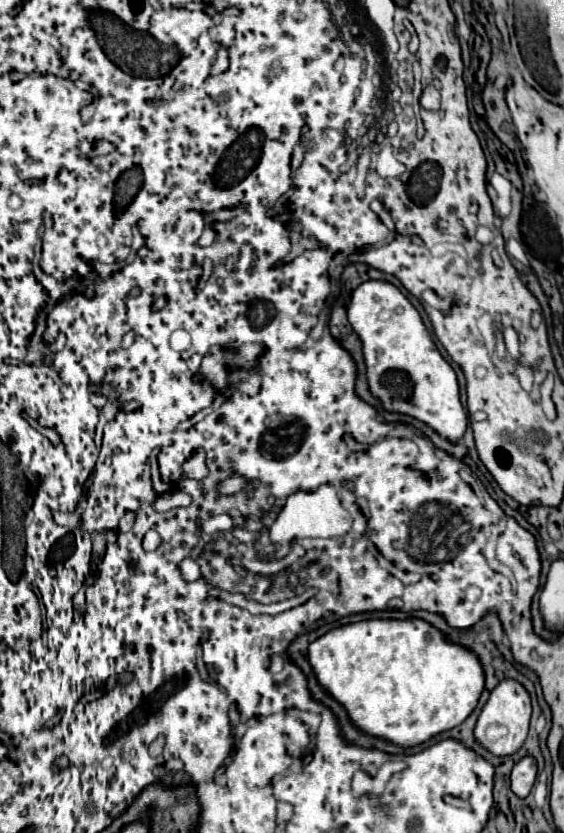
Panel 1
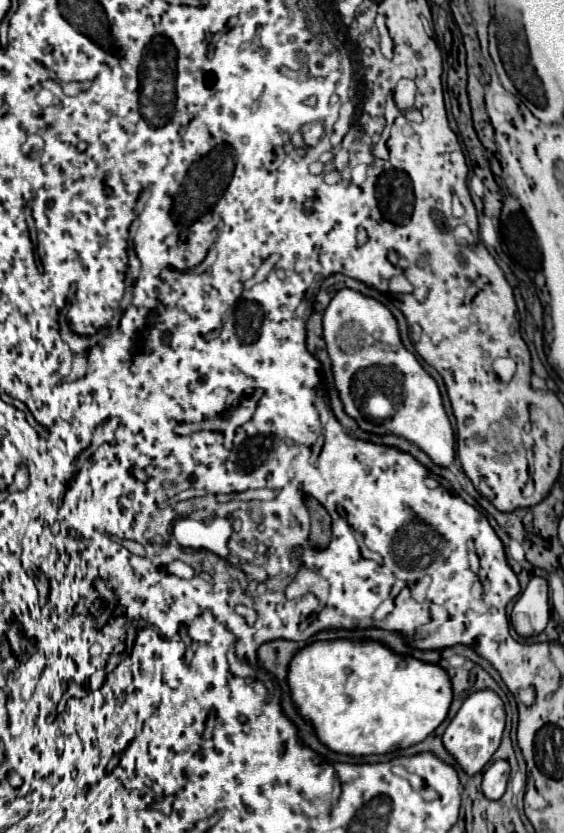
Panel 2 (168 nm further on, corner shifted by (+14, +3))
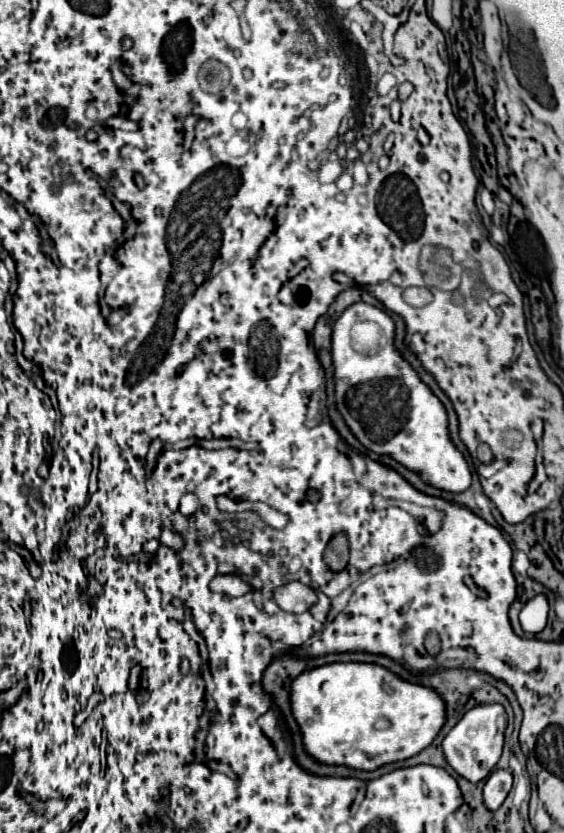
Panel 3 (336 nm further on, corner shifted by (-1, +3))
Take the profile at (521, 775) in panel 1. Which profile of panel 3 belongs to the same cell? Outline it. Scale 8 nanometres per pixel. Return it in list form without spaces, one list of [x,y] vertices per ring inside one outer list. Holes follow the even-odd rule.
[[[495,770],[489,774],[483,786],[483,804],[489,812],[495,812],[503,804],[505,796],[511,790],[511,782],[513,782],[513,776],[509,770]]]

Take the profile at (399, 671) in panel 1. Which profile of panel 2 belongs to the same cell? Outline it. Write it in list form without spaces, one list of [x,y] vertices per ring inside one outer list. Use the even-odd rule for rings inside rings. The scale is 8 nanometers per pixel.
[[[314,640],[300,648],[290,662],[288,684],[292,700],[306,720],[314,726],[316,736],[334,752],[364,756],[386,754],[408,748],[432,734],[448,716],[454,692],[448,672],[432,662],[418,660],[410,654],[398,654],[378,640]]]

